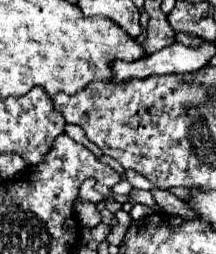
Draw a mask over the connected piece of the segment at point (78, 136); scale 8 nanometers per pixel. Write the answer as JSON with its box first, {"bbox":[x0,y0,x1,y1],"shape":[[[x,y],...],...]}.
{"bbox":[65,124,101,156],"shape":[[[67,124],[67,126],[65,126],[65,134],[69,134],[69,136],[71,136],[75,142],[83,144],[85,148],[89,148],[89,150],[91,150],[95,156],[101,156],[101,150],[99,150],[99,148],[97,148],[93,142],[89,142],[89,140],[87,140],[87,136],[85,136],[85,130],[83,130],[81,126]]]}

